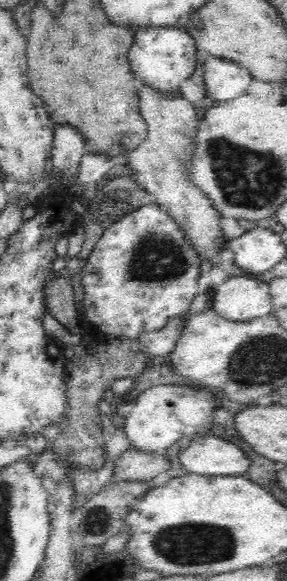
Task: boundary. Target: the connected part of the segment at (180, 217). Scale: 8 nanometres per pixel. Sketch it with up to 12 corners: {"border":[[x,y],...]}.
{"border":[[139,85],[148,125],[131,177],[197,259],[227,250],[222,213],[194,182],[194,105]]}

